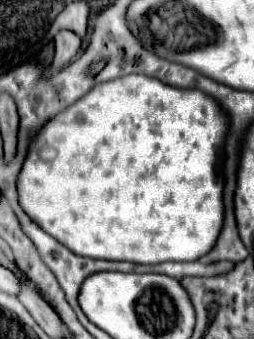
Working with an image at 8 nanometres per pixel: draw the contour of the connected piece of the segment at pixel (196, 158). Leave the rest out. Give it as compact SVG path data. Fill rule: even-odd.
M147 75L105 81L49 119L31 139L17 175L19 205L33 223L81 257L131 263L195 261L211 251L223 225L217 149L223 147L227 125L227 115L203 91L183 91Z

